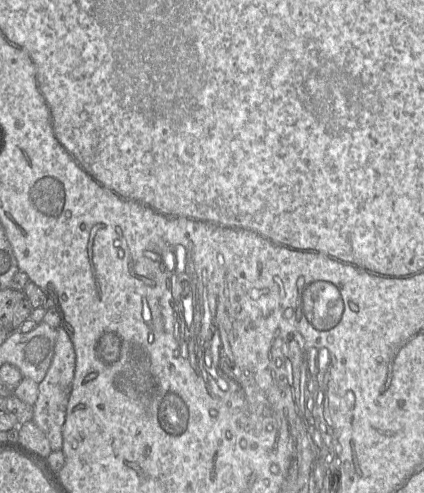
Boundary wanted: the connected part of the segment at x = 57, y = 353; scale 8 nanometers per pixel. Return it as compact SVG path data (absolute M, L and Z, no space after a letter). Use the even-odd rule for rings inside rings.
M63 328L57 329L57 340L50 367L44 379L38 383L38 397L33 405L32 421L46 435L53 450L62 450L63 425L66 417L68 401L71 395L76 367L76 354L73 343Z

